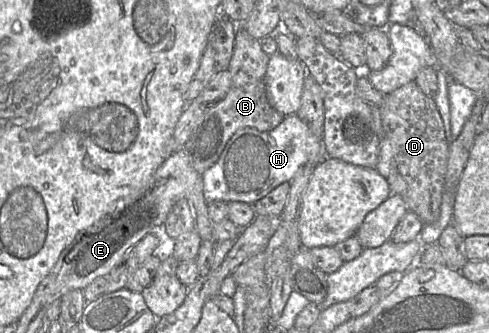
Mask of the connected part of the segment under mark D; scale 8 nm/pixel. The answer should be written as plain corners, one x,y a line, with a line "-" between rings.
411,81
385,95
380,116
384,136
393,149
397,169
407,183
407,191
402,198
408,210
415,212
424,226
435,223
441,212
449,148
435,101
427,97
415,81

